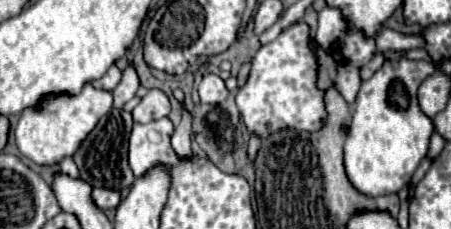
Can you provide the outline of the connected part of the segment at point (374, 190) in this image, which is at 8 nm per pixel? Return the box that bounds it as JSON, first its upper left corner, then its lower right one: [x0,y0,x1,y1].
[344,57,434,197]

